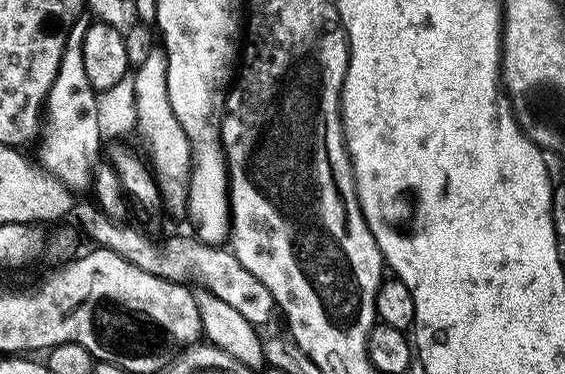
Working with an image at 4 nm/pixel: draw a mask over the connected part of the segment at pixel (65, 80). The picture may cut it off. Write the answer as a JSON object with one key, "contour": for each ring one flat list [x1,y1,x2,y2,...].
{"contour":[[70,39,64,45,64,54,60,60,60,70,56,72,54,83,48,92,46,102,46,117,48,113,48,122,43,122,42,133,44,129,44,138,40,141,40,161,39,164,45,173,54,176,67,189,79,191,79,189,89,188,92,185,92,170,94,160,92,153,102,149,102,140,98,129,98,107,97,90,92,88,90,79,86,79,86,67,82,67,82,47,79,40]]}

